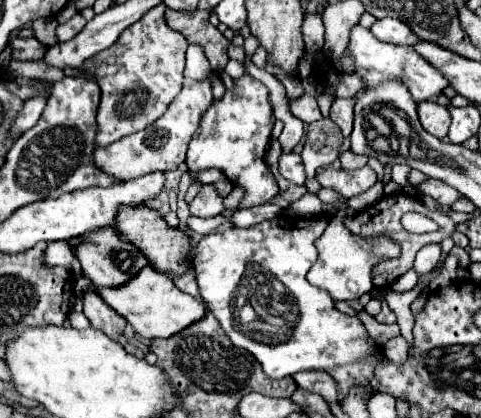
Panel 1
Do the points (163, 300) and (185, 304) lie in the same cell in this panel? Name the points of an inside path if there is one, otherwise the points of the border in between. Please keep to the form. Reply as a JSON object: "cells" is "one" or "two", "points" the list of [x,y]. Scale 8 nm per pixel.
{"cells":"one","points":[[174,301]]}

